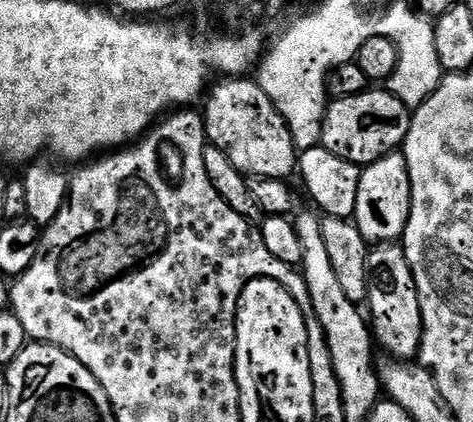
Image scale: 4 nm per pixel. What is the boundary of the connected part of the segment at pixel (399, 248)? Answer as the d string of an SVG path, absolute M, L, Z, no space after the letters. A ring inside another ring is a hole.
M400 242L378 243L370 250L369 298L367 311L371 316L374 340L390 351L397 361L413 361L418 358L423 337L423 317L417 296L415 277L407 261L407 253ZM373 314L373 319L372 315Z

